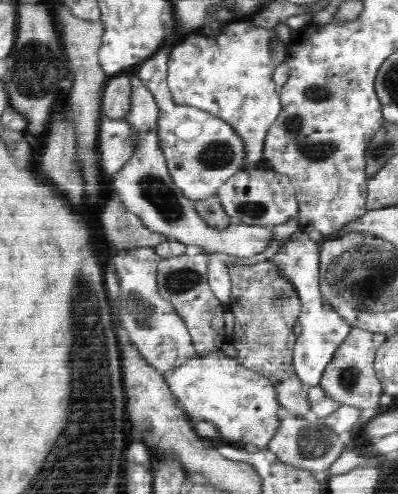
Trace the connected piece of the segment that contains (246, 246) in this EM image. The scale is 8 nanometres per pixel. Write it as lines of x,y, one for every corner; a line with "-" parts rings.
131,76
131,95
130,95
130,111
123,117
123,121
130,124
130,129
134,130
134,155
126,161
126,165
114,174
114,179
111,179
114,185
110,185
112,189
120,191
116,193
122,203
126,205
126,210
134,213
142,220
142,224
152,231
163,233
168,239
176,240
184,243
184,245
196,245
202,249
202,252
218,253
225,257
248,258
262,253
268,245
272,245
273,228
260,227
258,225
246,225
244,223
229,224
224,229
216,229
210,227
206,221
197,213
195,207
192,206
192,200
187,199
183,192
176,187
174,180
167,168
165,156
161,152
160,139
158,139
157,119
159,109
157,100
154,99
149,88
141,82
138,76

